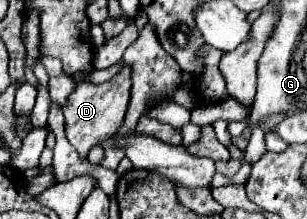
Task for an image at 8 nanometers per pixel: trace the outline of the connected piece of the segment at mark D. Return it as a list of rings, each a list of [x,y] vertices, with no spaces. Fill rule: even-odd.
[[[125,65],[119,75],[111,81],[93,85],[93,83],[79,83],[75,91],[67,97],[63,105],[65,115],[65,137],[77,149],[79,157],[85,157],[89,149],[101,141],[105,141],[111,133],[119,129],[123,123],[127,103],[129,103],[129,89],[131,89],[131,67]]]

